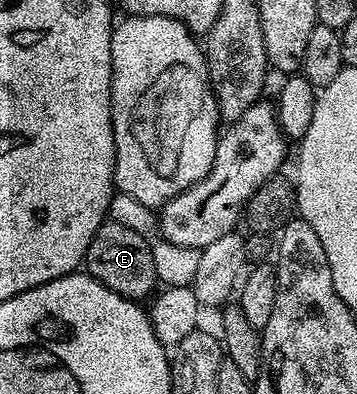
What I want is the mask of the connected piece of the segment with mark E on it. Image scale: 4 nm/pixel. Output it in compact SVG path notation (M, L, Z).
M106 219L101 229L91 238L91 246L87 246L83 268L100 284L128 300L141 302L144 301L144 296L152 297L159 284L150 241L135 234L135 230L129 229L128 226L119 226L119 222L111 219Z

